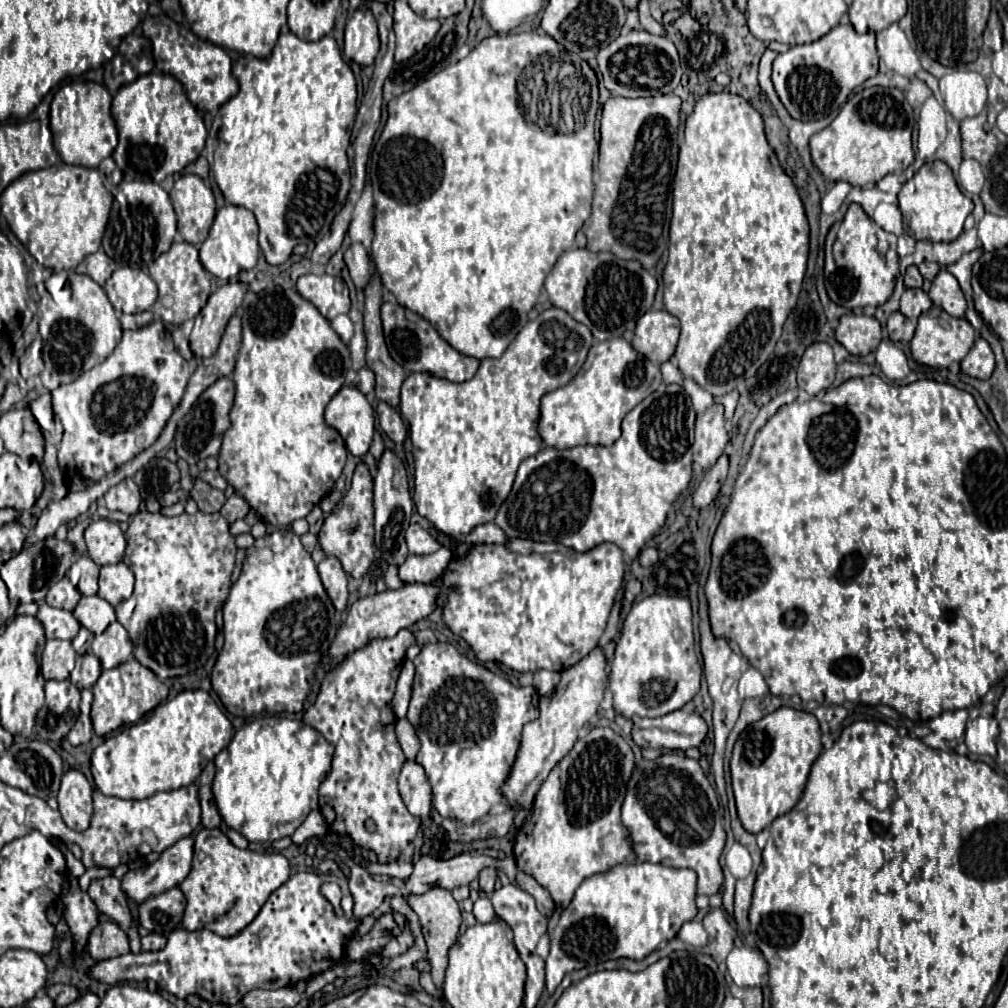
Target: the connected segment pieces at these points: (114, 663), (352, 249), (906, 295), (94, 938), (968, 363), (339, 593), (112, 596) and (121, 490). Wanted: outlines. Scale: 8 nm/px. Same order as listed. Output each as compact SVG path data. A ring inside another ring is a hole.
M119 622L109 624L103 634L95 636L93 654L99 658L101 668L117 668L119 664L127 662L133 654L129 632Z
M355 242L345 250L345 264L351 272L351 278L357 286L357 290L363 290L371 276L371 260L369 260L369 254L363 248L363 244Z
M917 288L917 290L905 290L901 296L901 312L909 318L909 320L917 320L923 312L927 312L931 308L931 300L929 296Z
M105 920L105 922L99 922L91 930L89 942L83 948L83 952L89 954L95 962L109 960L109 958L115 958L115 956L123 956L123 954L129 952L129 938L119 928L117 922Z
M977 338L971 352L961 360L961 370L973 378L989 380L995 370L995 356L983 338Z
M325 556L319 564L317 564L317 570L319 570L319 576L321 576L321 582L329 594L329 598L333 600L335 608L339 612L345 610L347 606L347 574L343 572L343 566L339 564L339 560L335 556Z
M125 562L107 564L99 574L99 596L111 606L117 606L121 600L127 600L133 594L133 582L135 576Z
M125 478L117 486L109 488L109 492L105 494L105 504L111 512L121 510L121 512L133 516L141 504L141 494L139 494L139 488L133 482L133 478Z

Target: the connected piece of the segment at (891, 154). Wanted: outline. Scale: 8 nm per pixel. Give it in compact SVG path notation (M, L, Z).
M865 88L847 100L839 116L827 128L811 136L813 164L831 182L845 180L851 186L875 184L885 174L905 170L913 162L913 126L913 108L899 88Z

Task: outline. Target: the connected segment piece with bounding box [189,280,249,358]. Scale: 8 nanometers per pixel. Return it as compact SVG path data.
M237 280L221 286L209 296L207 306L195 318L195 326L189 336L191 350L199 358L209 358L215 354L229 318L243 304L243 298L247 292L249 292L249 286Z

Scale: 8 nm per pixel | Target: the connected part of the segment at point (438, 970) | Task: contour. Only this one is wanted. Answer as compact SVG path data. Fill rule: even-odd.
M431 888L429 892L425 892L421 896L409 896L407 900L409 900L409 906L415 910L415 914L419 916L419 924L421 924L423 938L425 938L425 944L427 944L427 960L431 964L433 984L437 988L441 988L443 976L445 976L445 970L447 970L447 950L449 950L451 944L455 944L457 934L459 934L459 924L461 924L459 904L451 896L451 892L443 890L443 888Z

